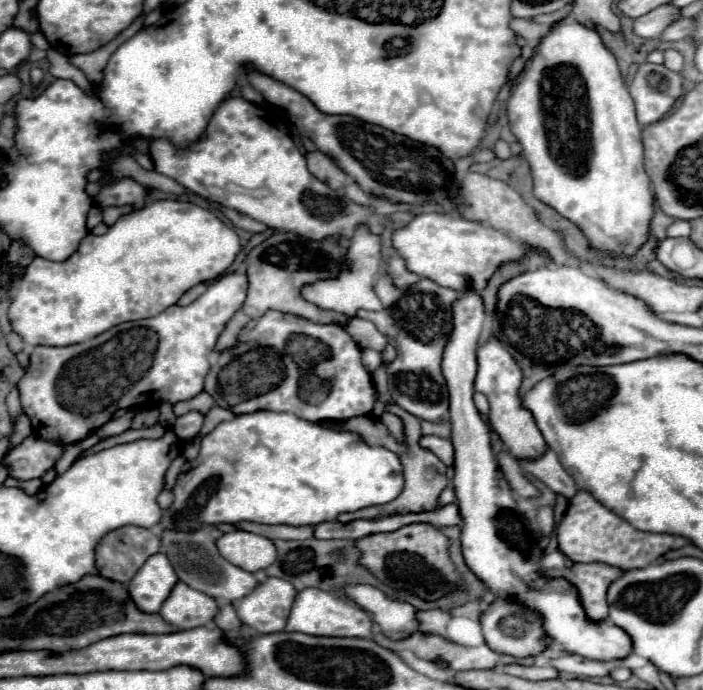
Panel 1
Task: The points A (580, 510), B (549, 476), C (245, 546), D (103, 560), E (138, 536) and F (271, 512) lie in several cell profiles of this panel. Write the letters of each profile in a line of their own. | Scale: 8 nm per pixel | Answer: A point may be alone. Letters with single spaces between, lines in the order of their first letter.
A
B
C
D E
F

